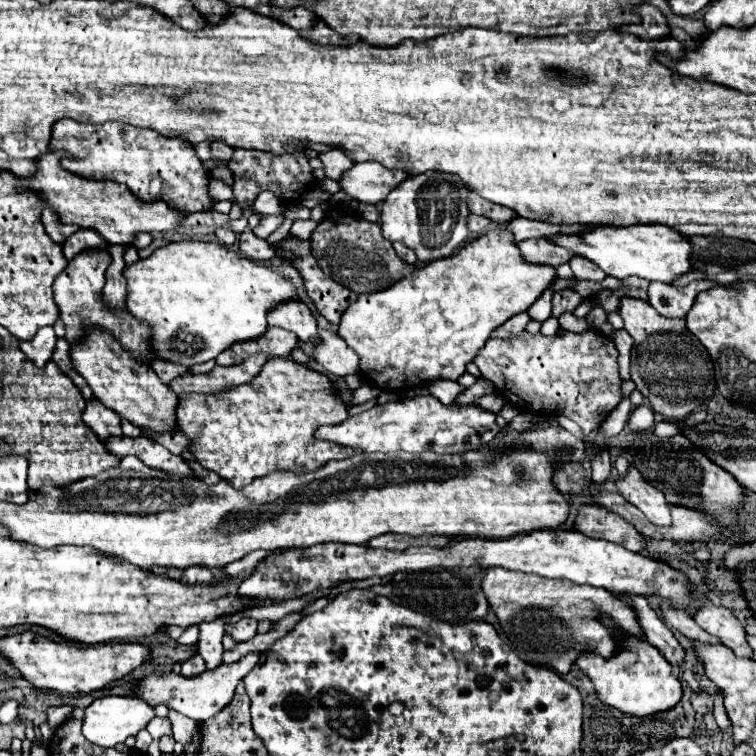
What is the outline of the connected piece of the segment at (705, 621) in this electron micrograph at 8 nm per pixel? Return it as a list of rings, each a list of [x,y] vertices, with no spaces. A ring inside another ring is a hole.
[[[704,601],[704,607],[694,615],[694,621],[702,625],[702,629],[706,629],[710,635],[720,637],[720,641],[738,657],[752,659],[752,649],[746,641],[744,625],[732,615],[730,609],[716,607],[714,603]]]

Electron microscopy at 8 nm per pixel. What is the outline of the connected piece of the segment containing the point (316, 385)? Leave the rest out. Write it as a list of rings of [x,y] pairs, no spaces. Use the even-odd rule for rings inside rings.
[[[270,359],[258,377],[242,387],[234,387],[230,395],[222,395],[222,399],[214,399],[214,395],[186,395],[178,403],[178,425],[182,433],[188,435],[194,443],[190,451],[196,461],[208,469],[218,473],[222,479],[234,485],[234,489],[242,489],[258,477],[264,477],[272,471],[316,471],[328,461],[338,461],[338,445],[316,439],[314,433],[322,425],[336,425],[348,418],[347,404],[338,397],[334,383],[318,371],[308,369],[292,359]]]

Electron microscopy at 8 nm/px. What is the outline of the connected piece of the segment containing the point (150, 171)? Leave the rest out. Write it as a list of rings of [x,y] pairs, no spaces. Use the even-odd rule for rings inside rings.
[[[62,119],[52,127],[50,151],[66,151],[74,159],[66,159],[64,167],[82,175],[84,179],[114,179],[116,183],[126,185],[140,201],[156,201],[162,199],[170,205],[170,209],[182,213],[198,213],[212,209],[212,197],[208,193],[210,173],[198,159],[194,147],[180,137],[164,137],[154,129],[142,129],[126,123],[78,123],[74,119]]]

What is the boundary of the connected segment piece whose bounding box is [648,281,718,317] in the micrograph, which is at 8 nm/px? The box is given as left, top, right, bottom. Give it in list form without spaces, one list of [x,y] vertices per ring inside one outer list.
[[[694,281],[686,287],[674,287],[666,283],[650,283],[650,299],[648,303],[666,317],[686,317],[696,295],[700,291],[708,291],[718,287],[718,283],[710,281]]]

